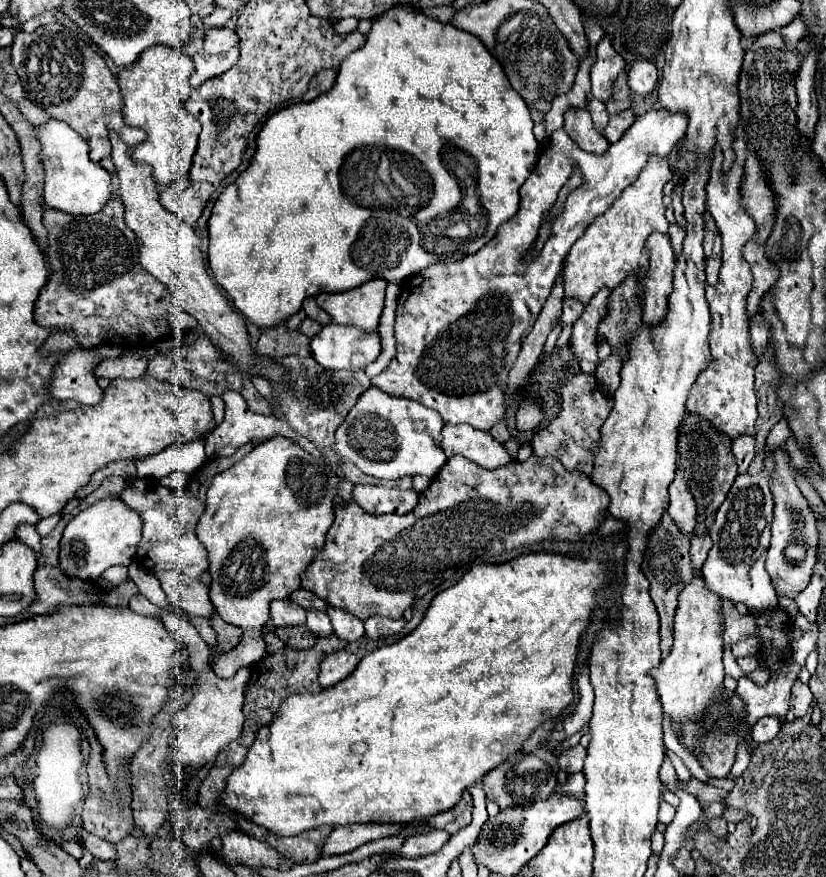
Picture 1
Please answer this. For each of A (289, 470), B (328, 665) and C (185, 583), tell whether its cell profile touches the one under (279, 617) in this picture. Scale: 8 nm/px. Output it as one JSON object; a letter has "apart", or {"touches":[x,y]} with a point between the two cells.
{"A":{"touches":[274,600]},"B":"apart","C":"apart"}

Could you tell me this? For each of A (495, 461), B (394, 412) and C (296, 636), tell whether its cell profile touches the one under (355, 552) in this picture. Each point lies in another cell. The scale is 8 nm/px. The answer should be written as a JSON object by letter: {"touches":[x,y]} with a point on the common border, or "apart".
{"A":{"touches":[477,462]},"B":{"touches":[440,468]},"C":"apart"}

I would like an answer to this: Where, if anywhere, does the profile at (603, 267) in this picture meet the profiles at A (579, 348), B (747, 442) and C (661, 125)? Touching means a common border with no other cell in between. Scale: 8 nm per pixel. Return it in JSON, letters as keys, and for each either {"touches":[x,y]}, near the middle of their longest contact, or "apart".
{"A":{"touches":[596,292]},"B":"apart","C":{"touches":[609,207]}}

